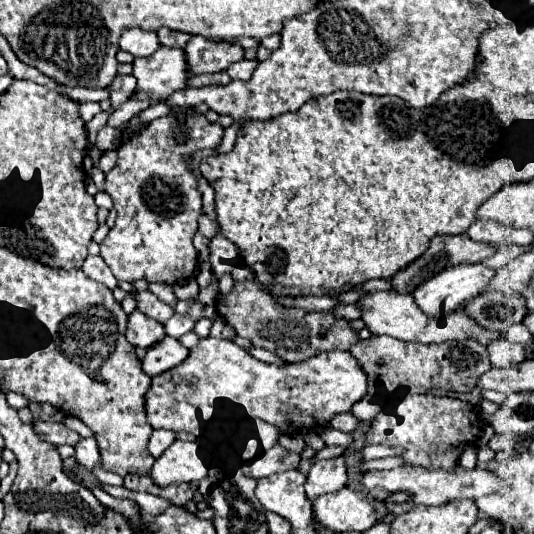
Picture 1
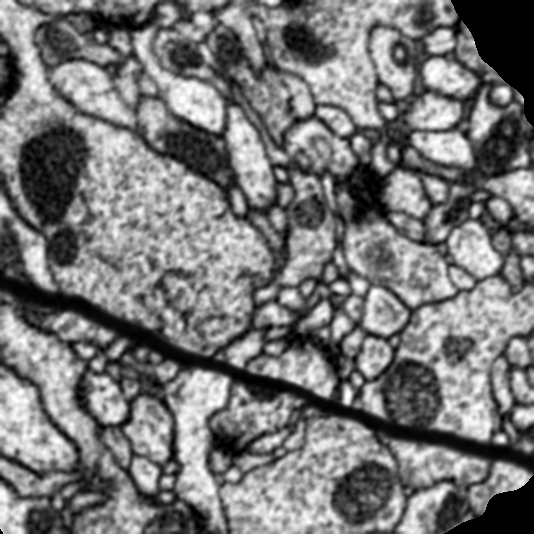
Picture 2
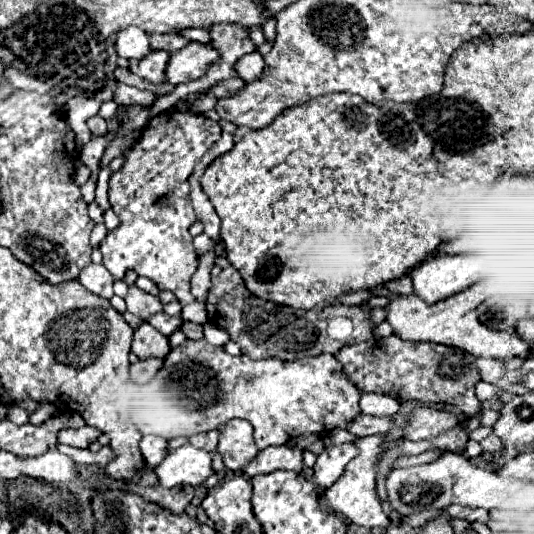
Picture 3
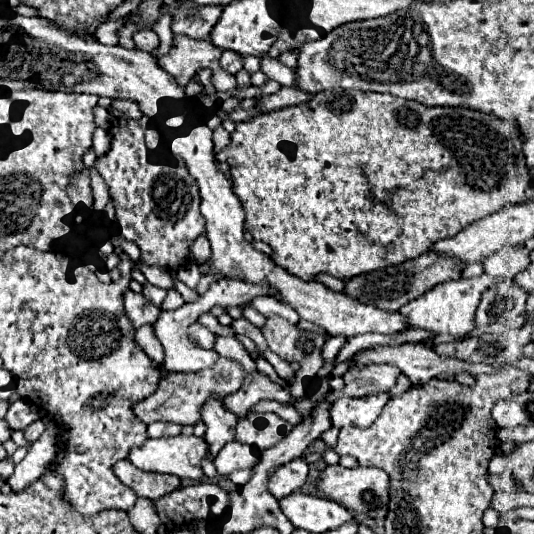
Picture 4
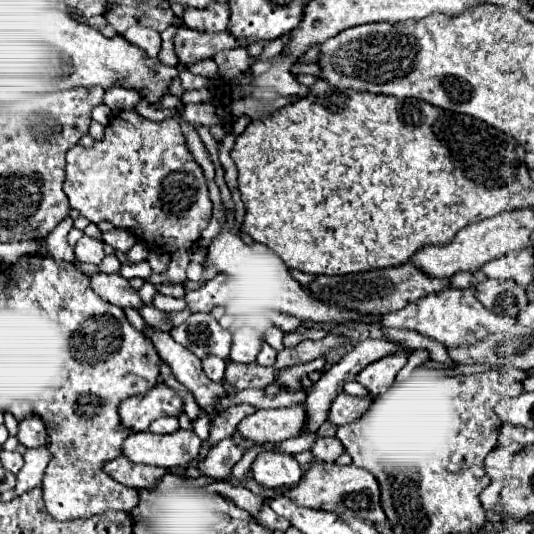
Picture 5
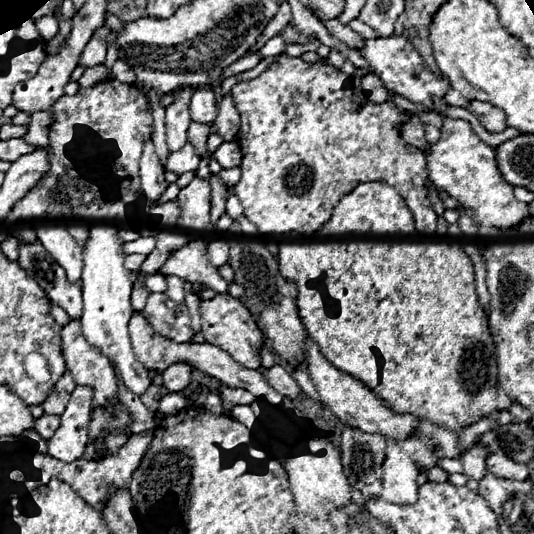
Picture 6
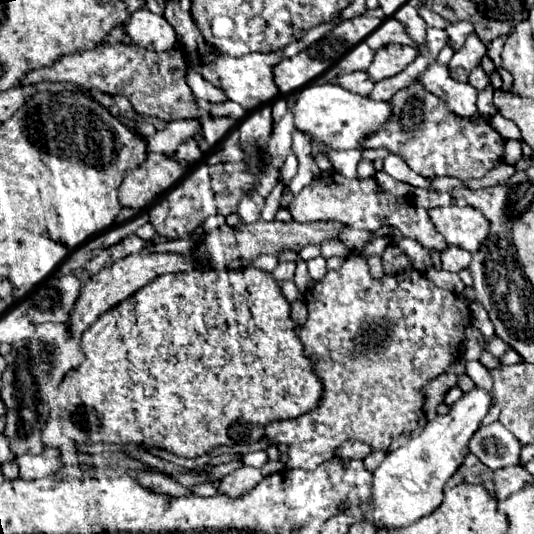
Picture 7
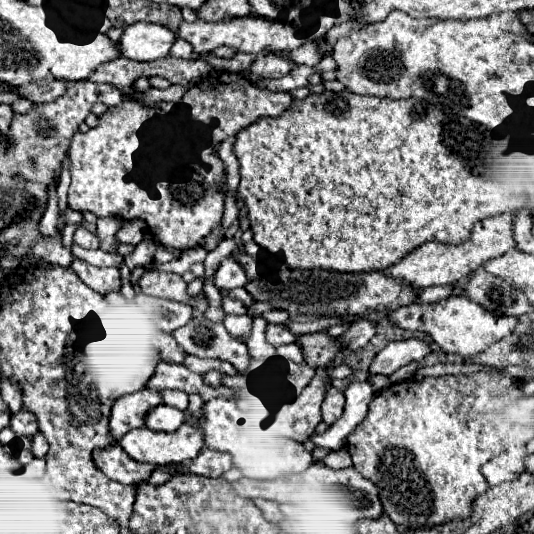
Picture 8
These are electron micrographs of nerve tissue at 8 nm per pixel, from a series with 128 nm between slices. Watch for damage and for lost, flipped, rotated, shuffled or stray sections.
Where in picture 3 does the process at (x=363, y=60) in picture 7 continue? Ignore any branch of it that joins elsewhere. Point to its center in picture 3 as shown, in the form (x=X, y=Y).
(x=188, y=466)

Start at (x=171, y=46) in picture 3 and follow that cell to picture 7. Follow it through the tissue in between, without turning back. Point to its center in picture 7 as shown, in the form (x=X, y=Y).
(x=360, y=533)

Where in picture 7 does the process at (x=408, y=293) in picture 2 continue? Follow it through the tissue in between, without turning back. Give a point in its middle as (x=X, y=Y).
(x=390, y=58)

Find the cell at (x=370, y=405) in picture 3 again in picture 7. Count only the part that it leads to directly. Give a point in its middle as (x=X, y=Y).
(x=189, y=152)

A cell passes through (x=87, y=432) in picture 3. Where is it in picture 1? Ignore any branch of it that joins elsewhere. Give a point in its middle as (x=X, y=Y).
(x=54, y=433)

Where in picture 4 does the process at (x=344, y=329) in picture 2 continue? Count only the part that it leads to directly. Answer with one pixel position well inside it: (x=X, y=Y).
(x=209, y=321)

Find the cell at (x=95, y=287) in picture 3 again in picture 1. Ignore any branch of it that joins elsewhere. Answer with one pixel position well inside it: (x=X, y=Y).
(x=95, y=267)

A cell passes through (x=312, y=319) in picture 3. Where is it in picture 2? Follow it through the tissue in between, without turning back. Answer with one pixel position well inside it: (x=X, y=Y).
(x=310, y=242)

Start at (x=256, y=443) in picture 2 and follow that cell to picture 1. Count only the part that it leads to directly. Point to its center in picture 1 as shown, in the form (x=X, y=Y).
(x=107, y=163)

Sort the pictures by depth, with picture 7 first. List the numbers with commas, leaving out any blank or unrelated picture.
7, 6, 8, 5, 4, 2, 1, 3

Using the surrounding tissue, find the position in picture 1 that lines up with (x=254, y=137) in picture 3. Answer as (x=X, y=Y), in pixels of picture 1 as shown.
(x=254, y=137)

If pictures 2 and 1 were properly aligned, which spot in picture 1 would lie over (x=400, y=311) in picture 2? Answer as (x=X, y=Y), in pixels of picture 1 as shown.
(x=165, y=363)

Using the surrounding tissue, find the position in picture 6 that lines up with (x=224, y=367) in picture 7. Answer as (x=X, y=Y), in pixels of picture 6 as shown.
(x=380, y=255)

